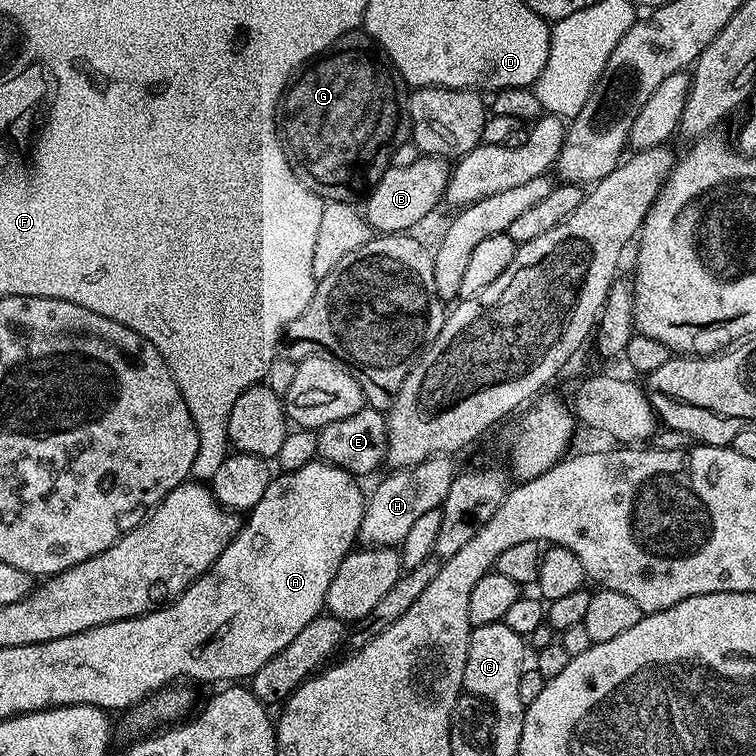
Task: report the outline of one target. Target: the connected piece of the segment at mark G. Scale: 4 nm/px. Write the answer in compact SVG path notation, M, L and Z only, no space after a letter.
M363 30L348 33L331 48L300 65L278 105L278 131L294 174L298 174L301 182L325 201L355 202L367 197L391 165L398 146L410 140L409 95L409 85L400 77L400 71Z

